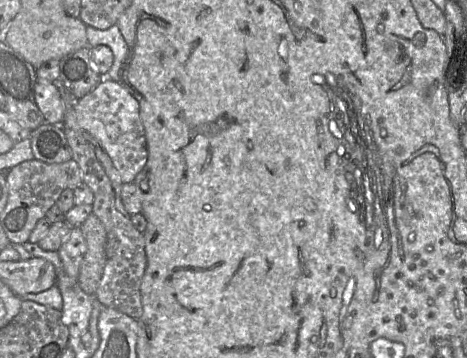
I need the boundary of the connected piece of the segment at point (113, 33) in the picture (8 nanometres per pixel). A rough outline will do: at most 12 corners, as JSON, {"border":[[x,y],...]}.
{"border":[[117,24],[87,26],[90,47],[106,45],[113,64],[103,77],[120,81],[128,46]]}

